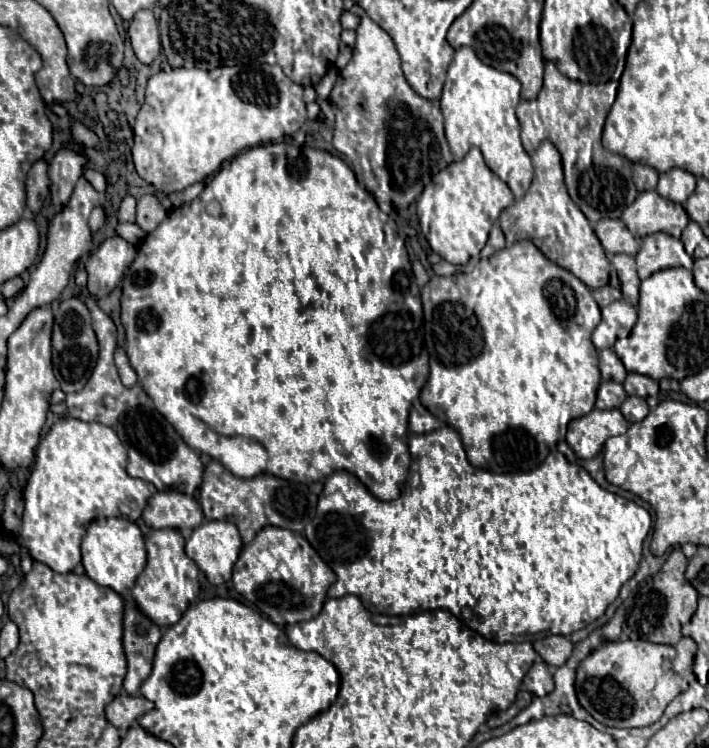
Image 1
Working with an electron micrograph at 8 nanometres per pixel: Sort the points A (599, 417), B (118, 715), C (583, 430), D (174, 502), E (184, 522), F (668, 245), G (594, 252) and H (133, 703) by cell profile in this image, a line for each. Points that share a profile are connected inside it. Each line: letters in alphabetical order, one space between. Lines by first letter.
A C
B H
D E
F
G

